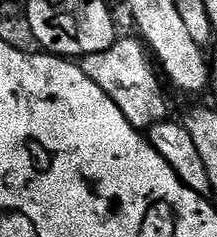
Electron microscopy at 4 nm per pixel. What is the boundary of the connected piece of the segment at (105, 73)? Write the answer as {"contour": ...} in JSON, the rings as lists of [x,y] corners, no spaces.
{"contour":[[[120,36],[105,51],[82,58],[81,64],[85,75],[89,75],[89,79],[93,79],[93,83],[97,83],[97,87],[101,87],[101,91],[105,91],[117,107],[121,107],[121,115],[129,119],[133,128],[150,131],[157,123],[168,120],[167,97],[163,94],[164,82],[149,56],[147,46],[142,40],[132,37]]]}

